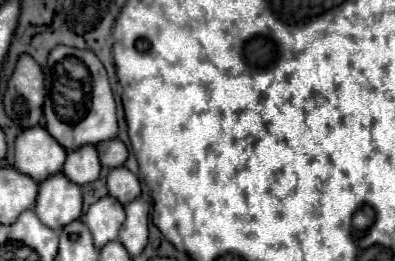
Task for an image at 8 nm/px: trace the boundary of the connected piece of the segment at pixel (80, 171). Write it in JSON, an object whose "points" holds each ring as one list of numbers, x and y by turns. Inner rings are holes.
{"points":[[80,148,78,152,70,152,62,172,78,186,94,182,100,176,100,160,96,148]]}

